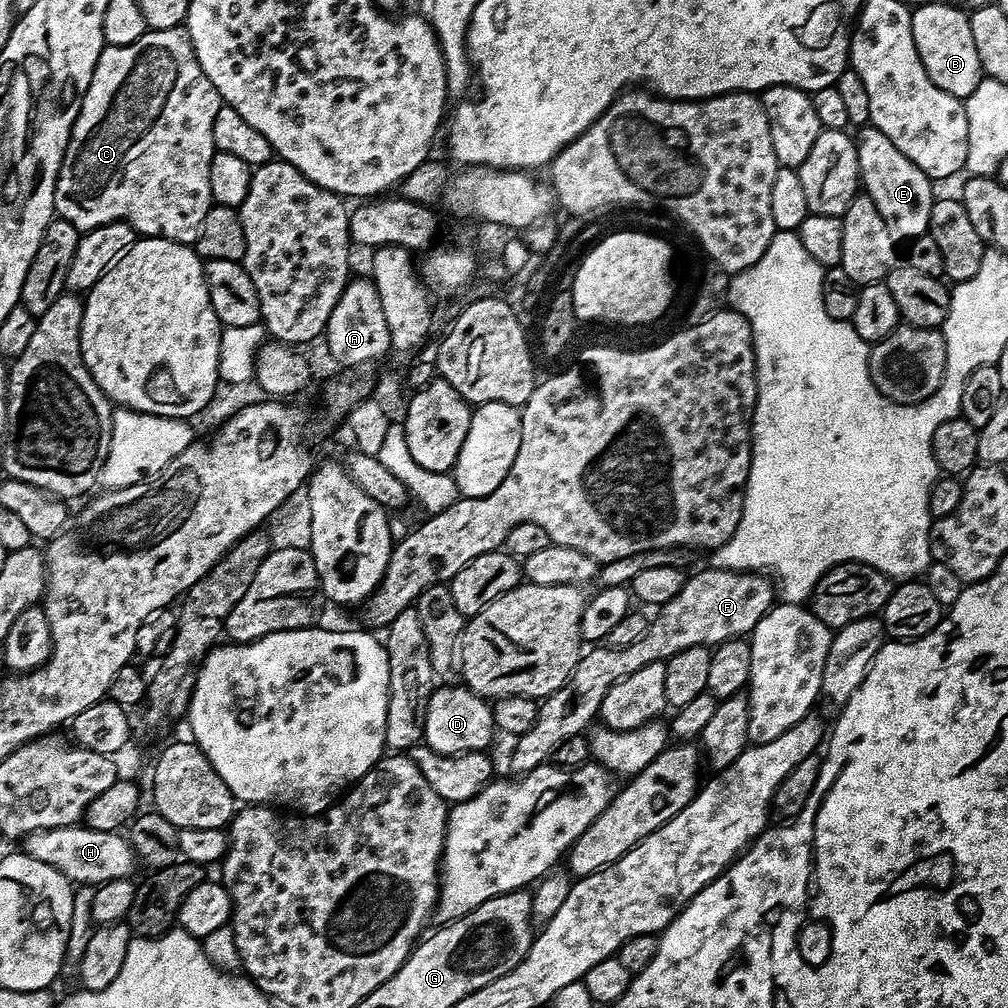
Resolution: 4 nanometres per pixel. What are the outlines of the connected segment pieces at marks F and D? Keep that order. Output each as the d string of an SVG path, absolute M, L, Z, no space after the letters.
M705 566L701 572L689 575L680 593L670 602L659 605L657 612L660 613L649 619L646 634L642 634L638 642L621 648L589 647L592 649L581 655L568 681L557 692L539 701L534 726L517 738L510 761L512 772L523 774L539 764L549 763L554 750L558 750L566 738L581 735L593 723L591 720L599 717L602 698L606 698L606 690L610 690L614 682L634 674L634 670L642 670L642 666L647 664L667 662L682 650L694 646L717 646L728 640L747 637L777 600L777 589L763 572L735 572Z
M448 682L445 688L433 687L432 697L426 706L426 726L423 743L438 750L438 754L453 756L463 752L483 752L489 747L497 730L492 717L492 704L485 697L461 686Z

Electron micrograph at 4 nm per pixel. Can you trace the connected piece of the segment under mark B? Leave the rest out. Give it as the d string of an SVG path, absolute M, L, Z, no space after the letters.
M924 4L921 8L912 8L914 46L918 46L918 58L922 58L922 66L926 66L930 82L934 82L938 90L946 90L946 94L957 96L962 101L974 94L974 86L978 86L982 78L978 49L970 34L968 18L967 11L963 12L952 4Z

